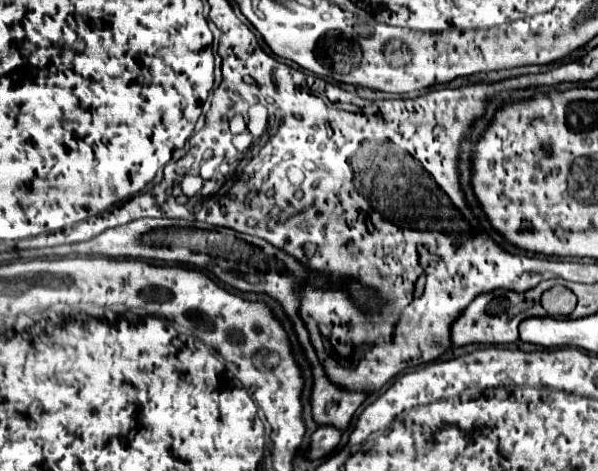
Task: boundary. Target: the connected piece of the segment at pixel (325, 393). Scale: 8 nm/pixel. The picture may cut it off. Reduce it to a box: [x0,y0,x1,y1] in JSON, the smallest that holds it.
[311,367,367,431]

